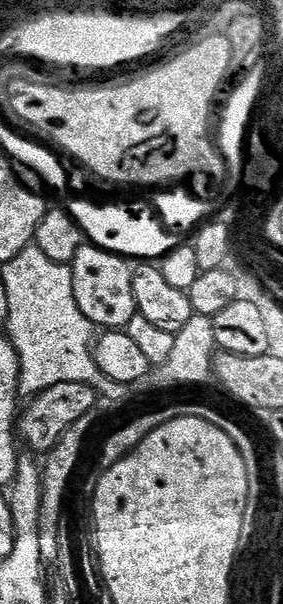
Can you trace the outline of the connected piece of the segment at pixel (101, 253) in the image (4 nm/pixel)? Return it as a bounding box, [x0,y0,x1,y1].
[71,242,137,330]

